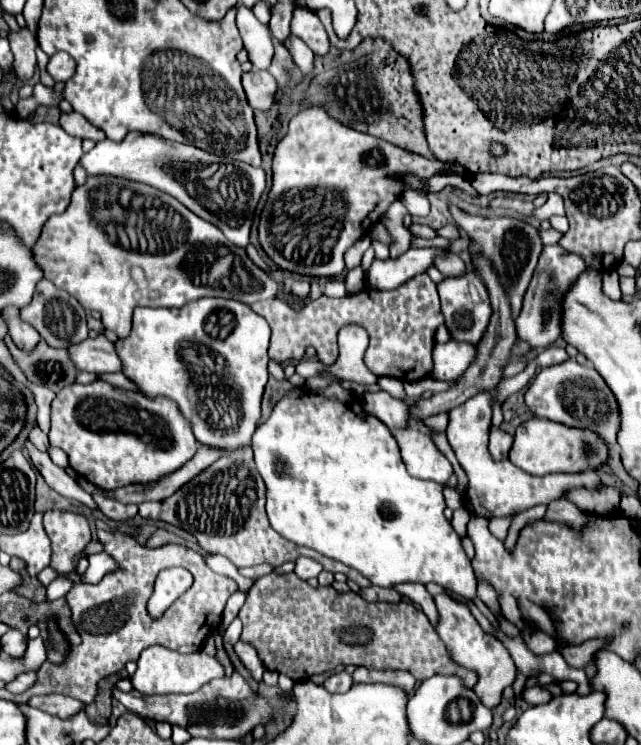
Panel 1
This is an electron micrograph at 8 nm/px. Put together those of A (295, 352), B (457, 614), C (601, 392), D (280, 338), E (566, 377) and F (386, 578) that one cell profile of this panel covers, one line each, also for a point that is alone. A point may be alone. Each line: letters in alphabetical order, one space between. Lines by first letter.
A D
B
C E
F

